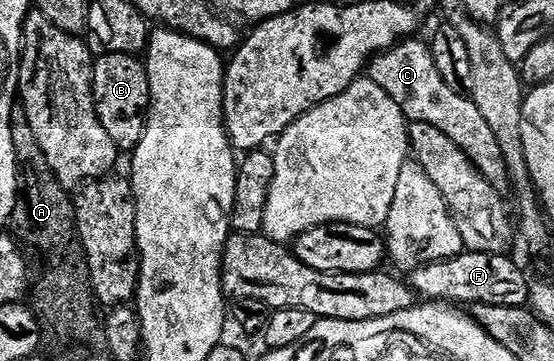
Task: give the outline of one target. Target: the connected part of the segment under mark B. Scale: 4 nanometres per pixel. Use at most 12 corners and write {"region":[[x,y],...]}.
{"region":[[137,56],[93,62],[93,105],[118,150],[139,146],[149,79]]}

